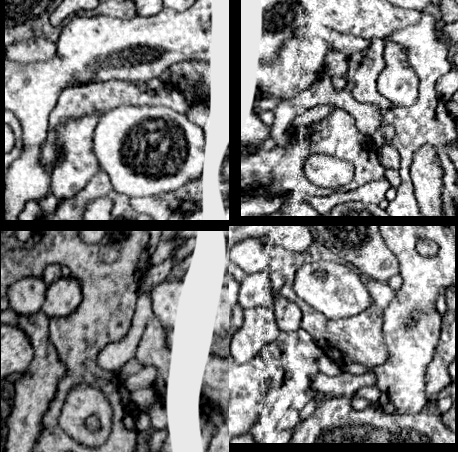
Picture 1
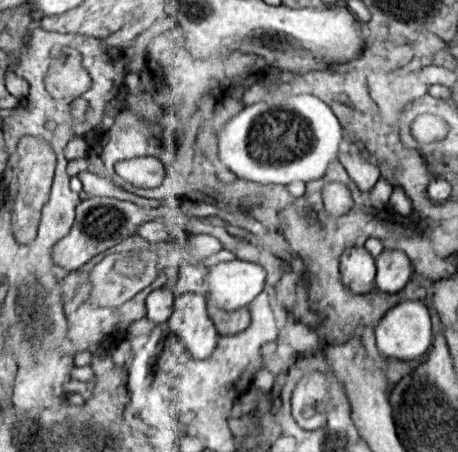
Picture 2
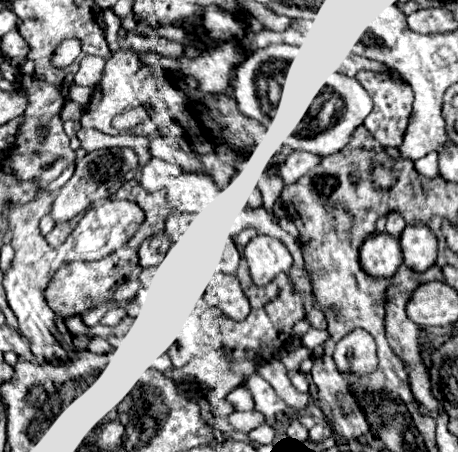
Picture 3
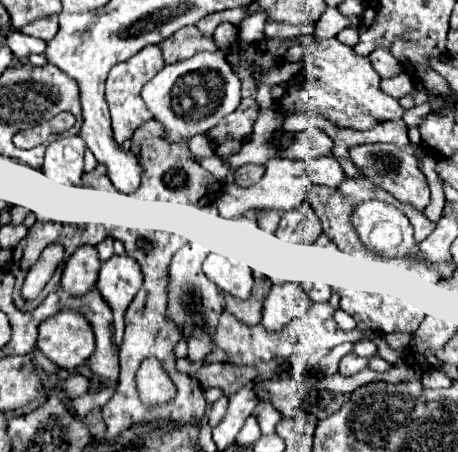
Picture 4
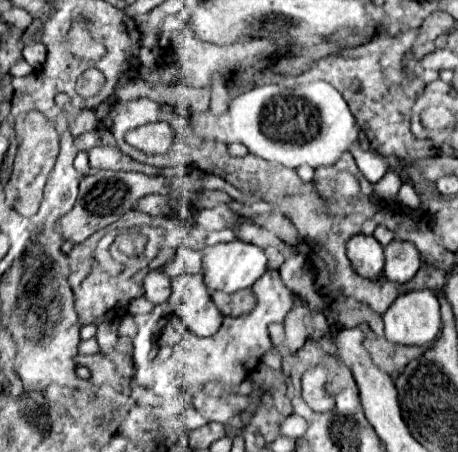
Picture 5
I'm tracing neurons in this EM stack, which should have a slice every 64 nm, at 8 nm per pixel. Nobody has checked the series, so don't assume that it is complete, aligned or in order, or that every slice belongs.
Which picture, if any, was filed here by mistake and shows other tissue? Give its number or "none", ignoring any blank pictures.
none

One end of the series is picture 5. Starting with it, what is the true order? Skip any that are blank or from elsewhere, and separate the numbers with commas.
5, 2, 1, 3, 4

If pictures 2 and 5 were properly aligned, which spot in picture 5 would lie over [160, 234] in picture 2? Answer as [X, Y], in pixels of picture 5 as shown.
[163, 208]

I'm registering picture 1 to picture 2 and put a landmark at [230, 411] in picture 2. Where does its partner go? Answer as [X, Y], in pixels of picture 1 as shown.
[208, 429]

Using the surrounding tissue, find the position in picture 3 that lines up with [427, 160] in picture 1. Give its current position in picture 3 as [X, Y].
[36, 115]

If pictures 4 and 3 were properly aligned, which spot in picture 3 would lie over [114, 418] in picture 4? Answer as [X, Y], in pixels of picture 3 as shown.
[399, 371]

